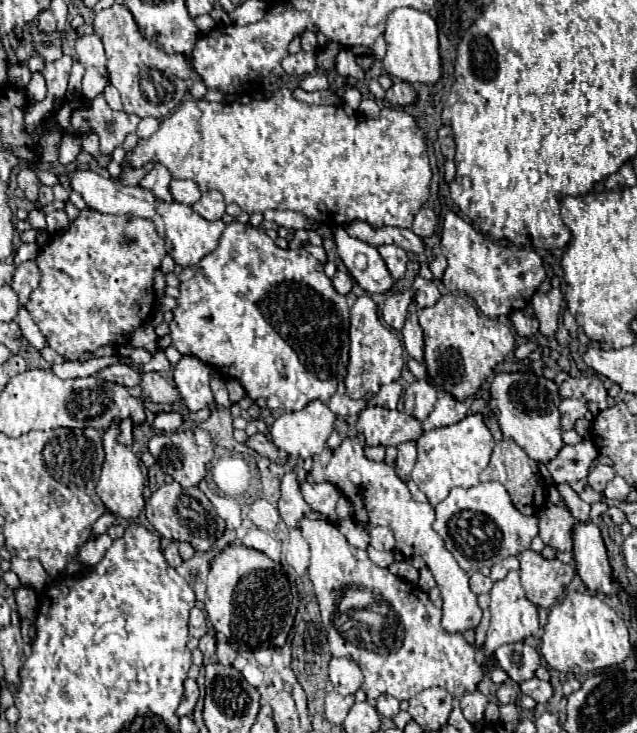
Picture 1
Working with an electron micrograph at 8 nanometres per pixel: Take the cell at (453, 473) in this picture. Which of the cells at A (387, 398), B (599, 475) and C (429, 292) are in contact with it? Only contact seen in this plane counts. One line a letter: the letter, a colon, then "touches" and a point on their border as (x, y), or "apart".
A: apart
B: apart
C: apart

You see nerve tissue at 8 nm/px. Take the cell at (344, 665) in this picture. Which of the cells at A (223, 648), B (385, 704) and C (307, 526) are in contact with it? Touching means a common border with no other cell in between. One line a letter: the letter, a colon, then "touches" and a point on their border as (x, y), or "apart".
A: apart
B: apart
C: touches (355, 663)

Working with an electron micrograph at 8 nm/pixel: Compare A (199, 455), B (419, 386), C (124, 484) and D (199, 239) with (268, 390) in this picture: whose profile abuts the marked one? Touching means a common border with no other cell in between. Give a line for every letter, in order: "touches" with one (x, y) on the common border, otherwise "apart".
A: apart
B: apart
C: apart
D: touches (215, 248)

